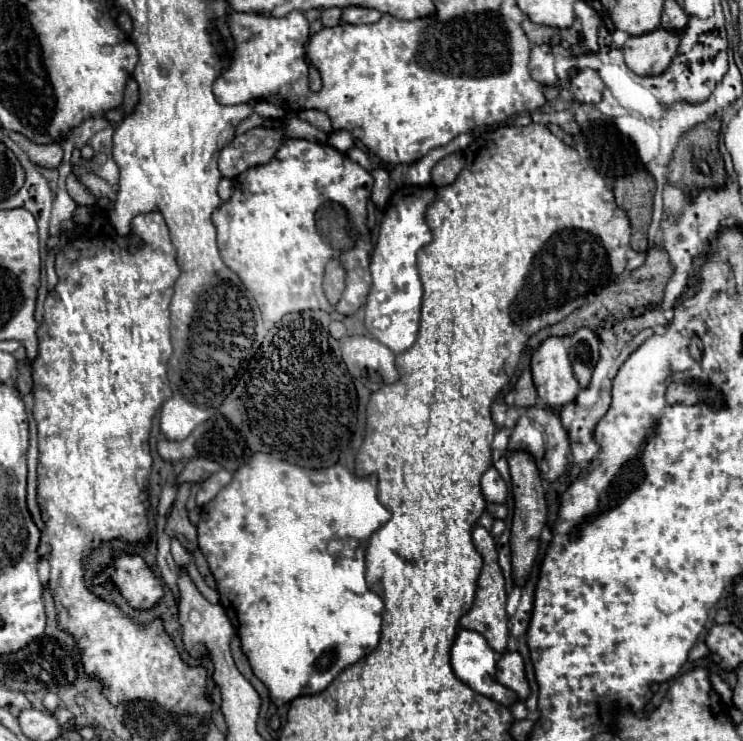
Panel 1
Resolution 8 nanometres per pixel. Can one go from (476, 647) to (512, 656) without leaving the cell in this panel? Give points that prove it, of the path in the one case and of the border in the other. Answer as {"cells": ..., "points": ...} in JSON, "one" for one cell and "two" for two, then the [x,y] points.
{"cells":"two","points":[[497,655],[495,675],[496,680],[501,685],[504,685],[505,687],[511,689],[512,692],[515,692],[518,695],[519,701]]}

